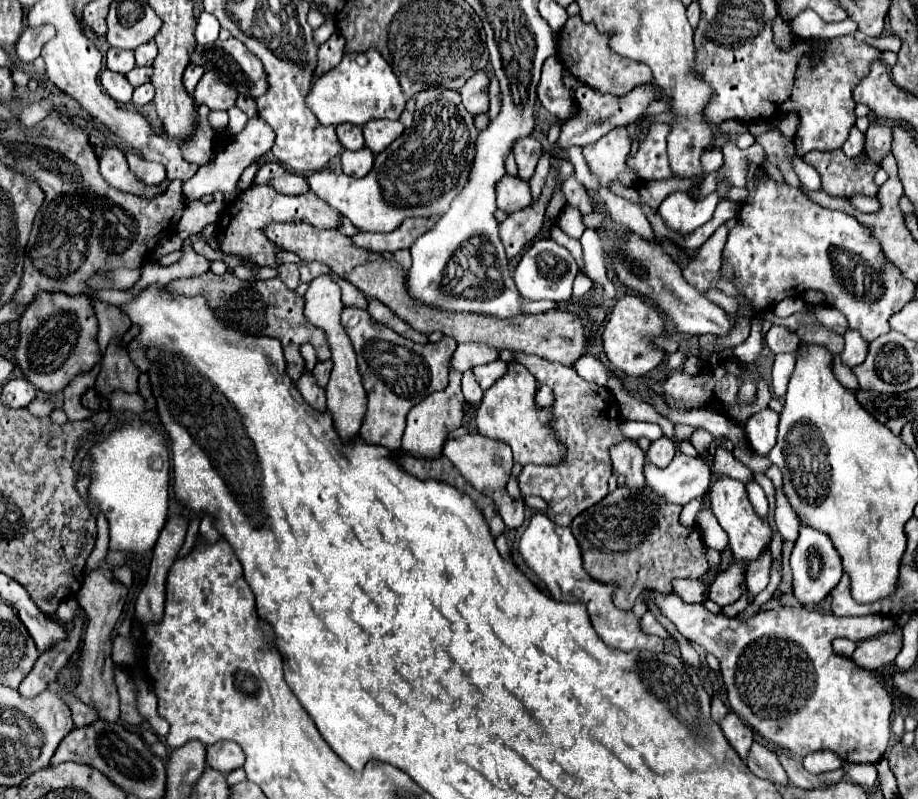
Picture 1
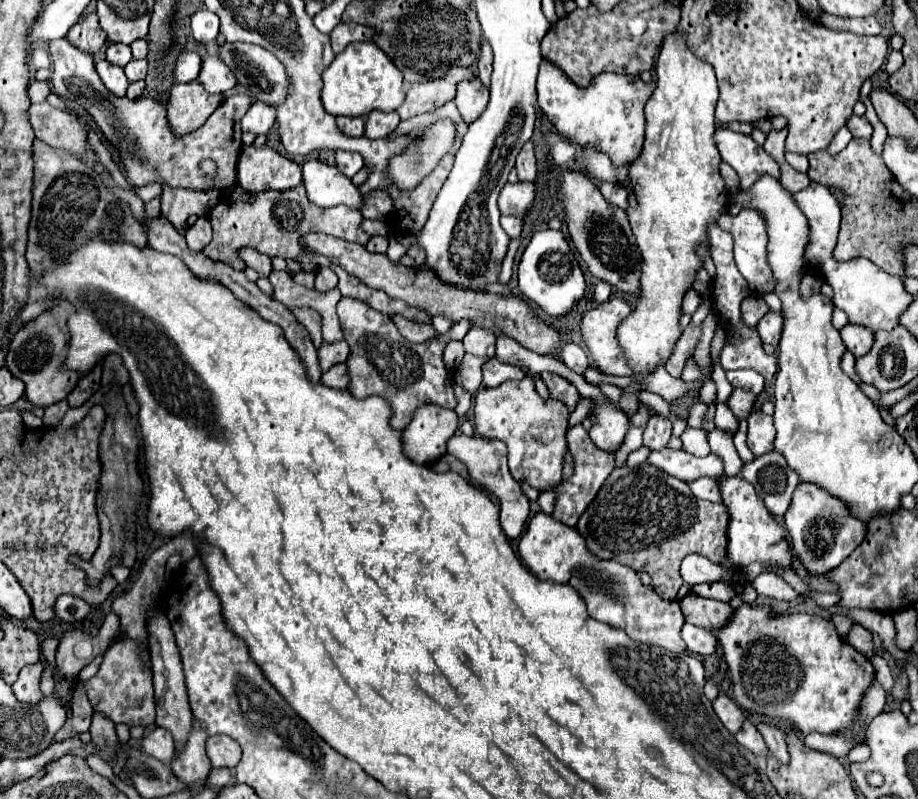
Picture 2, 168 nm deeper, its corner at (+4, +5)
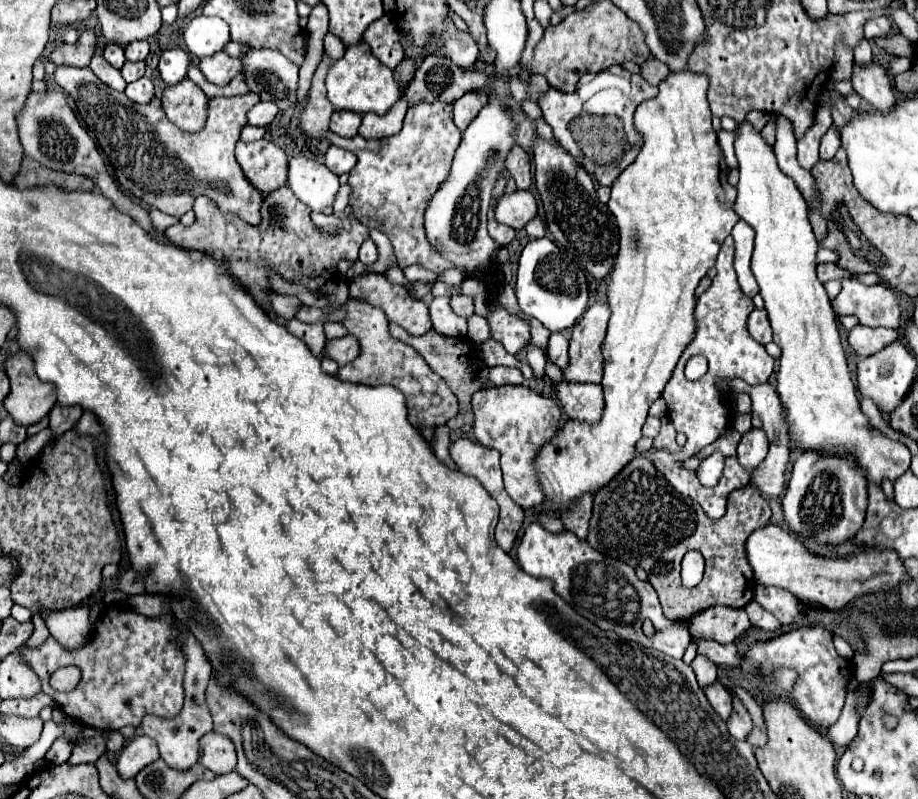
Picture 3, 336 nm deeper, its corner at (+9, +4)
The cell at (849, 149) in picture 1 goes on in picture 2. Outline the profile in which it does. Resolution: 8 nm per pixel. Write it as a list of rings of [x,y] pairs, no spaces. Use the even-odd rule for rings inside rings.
[[[843,126],[837,134],[835,134],[835,138],[833,138],[833,142],[831,142],[831,146],[827,148],[829,150],[829,154],[839,154],[849,142],[853,140],[853,136],[851,136],[851,132],[849,132],[849,128],[847,126]]]

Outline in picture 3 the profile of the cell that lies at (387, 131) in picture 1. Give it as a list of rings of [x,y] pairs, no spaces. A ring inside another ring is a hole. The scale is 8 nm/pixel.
[[[398,99],[398,103],[382,117],[376,113],[366,113],[362,115],[362,125],[358,133],[364,139],[382,139],[382,137],[396,135],[402,129],[406,109],[408,109],[406,99]]]

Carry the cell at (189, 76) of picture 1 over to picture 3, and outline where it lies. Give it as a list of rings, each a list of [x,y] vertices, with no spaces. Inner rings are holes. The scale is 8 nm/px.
[[[168,49],[160,55],[158,71],[166,85],[176,85],[186,77],[188,65],[190,65],[190,59],[184,49]]]

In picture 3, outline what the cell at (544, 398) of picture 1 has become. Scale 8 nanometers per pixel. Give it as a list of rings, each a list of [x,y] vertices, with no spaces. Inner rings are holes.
[[[534,343],[528,345],[528,353],[526,353],[526,359],[530,363],[530,367],[534,369],[536,373],[536,379],[542,379],[544,377],[544,365],[546,365],[546,353],[542,347],[536,347]]]

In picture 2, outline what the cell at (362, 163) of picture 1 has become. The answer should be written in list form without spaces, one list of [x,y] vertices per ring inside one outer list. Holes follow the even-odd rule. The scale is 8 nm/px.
[[[337,150],[337,168],[353,178],[361,168],[363,168],[363,156],[359,152],[343,152],[343,150]]]

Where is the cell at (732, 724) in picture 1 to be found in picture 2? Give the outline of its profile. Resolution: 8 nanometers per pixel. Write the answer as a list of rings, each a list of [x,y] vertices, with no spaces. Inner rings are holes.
[[[719,694],[713,702],[713,708],[715,708],[715,714],[719,716],[719,720],[723,722],[723,726],[731,732],[731,734],[737,734],[745,722],[745,714],[743,710],[727,696],[727,694]]]

